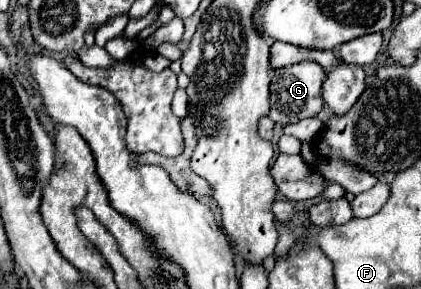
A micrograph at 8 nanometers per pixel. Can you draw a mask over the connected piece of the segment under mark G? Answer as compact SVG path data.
M301 61L297 65L289 65L283 69L275 69L271 73L271 111L269 117L279 125L297 123L307 117L315 117L321 107L321 85L325 81L325 71L319 67L319 63L313 61Z

